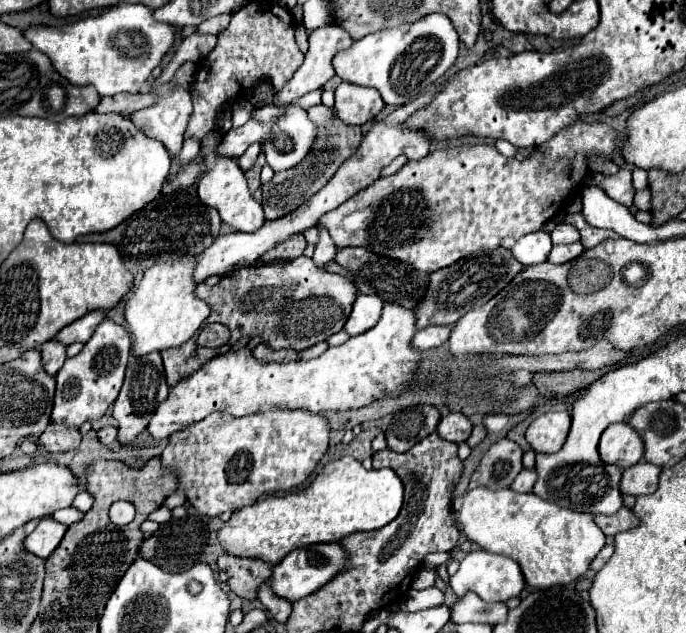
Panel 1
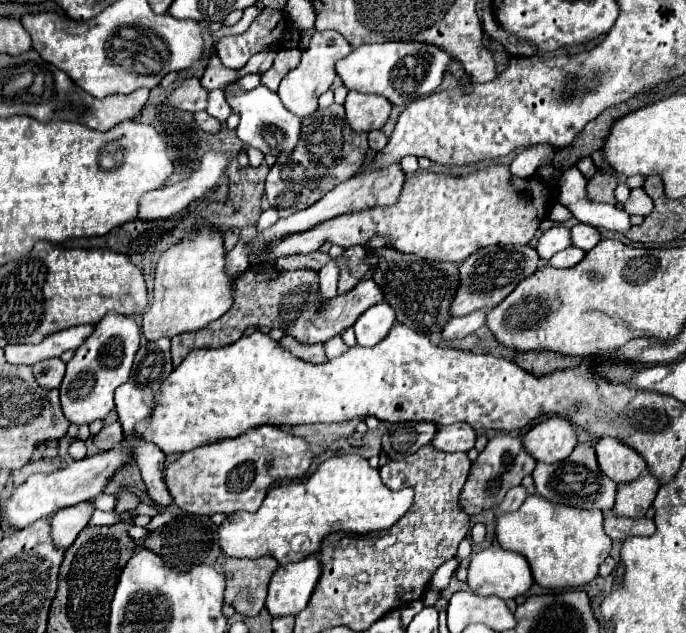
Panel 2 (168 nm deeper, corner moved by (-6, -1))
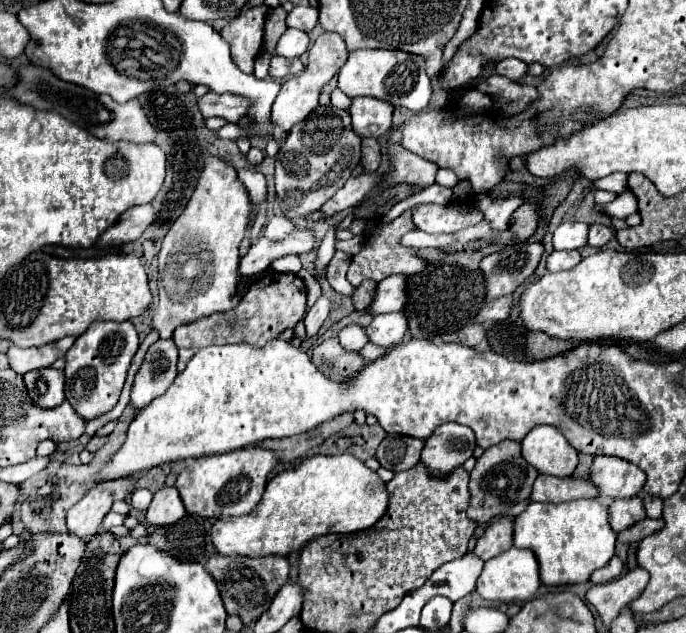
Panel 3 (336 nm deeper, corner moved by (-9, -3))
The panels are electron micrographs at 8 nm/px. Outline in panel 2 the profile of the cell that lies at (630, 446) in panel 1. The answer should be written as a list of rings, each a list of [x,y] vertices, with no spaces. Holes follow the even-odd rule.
[[[601,438],[595,444],[595,454],[603,474],[615,480],[617,484],[627,484],[637,480],[647,468],[641,456],[631,452],[629,446],[625,446],[615,438]]]

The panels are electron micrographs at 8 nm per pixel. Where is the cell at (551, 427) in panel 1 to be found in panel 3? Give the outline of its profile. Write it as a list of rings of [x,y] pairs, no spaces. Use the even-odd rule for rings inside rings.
[[[556,426],[532,428],[520,444],[524,460],[540,474],[570,476],[578,464],[578,452]]]

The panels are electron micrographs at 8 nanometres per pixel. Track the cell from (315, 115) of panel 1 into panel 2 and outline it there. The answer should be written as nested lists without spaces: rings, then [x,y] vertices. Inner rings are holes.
[[[315,30],[315,34],[311,36],[309,46],[303,50],[301,64],[283,78],[283,82],[281,82],[279,90],[277,90],[283,106],[289,112],[293,112],[295,116],[299,116],[299,118],[305,118],[311,112],[315,112],[317,110],[317,98],[325,90],[329,90],[329,86],[335,80],[335,62],[339,58],[347,56],[349,52],[351,52],[351,46],[347,46],[347,40],[343,40],[343,36],[339,32],[335,32],[335,30],[317,32]]]

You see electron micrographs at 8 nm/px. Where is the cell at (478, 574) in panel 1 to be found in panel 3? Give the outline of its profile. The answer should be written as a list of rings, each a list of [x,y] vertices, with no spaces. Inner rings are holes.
[[[510,548],[490,560],[484,562],[484,570],[478,578],[476,584],[476,592],[484,598],[484,600],[492,600],[492,602],[524,602],[524,600],[532,600],[536,590],[540,586],[540,576],[538,576],[538,562],[532,550],[520,550],[520,548]]]

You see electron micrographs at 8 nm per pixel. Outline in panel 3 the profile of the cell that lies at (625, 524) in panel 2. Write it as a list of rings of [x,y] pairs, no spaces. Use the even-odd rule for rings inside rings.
[[[646,518],[642,522],[636,522],[634,526],[630,526],[628,530],[622,530],[618,532],[618,542],[626,542],[626,544],[634,544],[634,542],[640,542],[642,538],[654,534],[656,530],[660,530],[664,526],[664,520],[652,520],[652,518]]]

